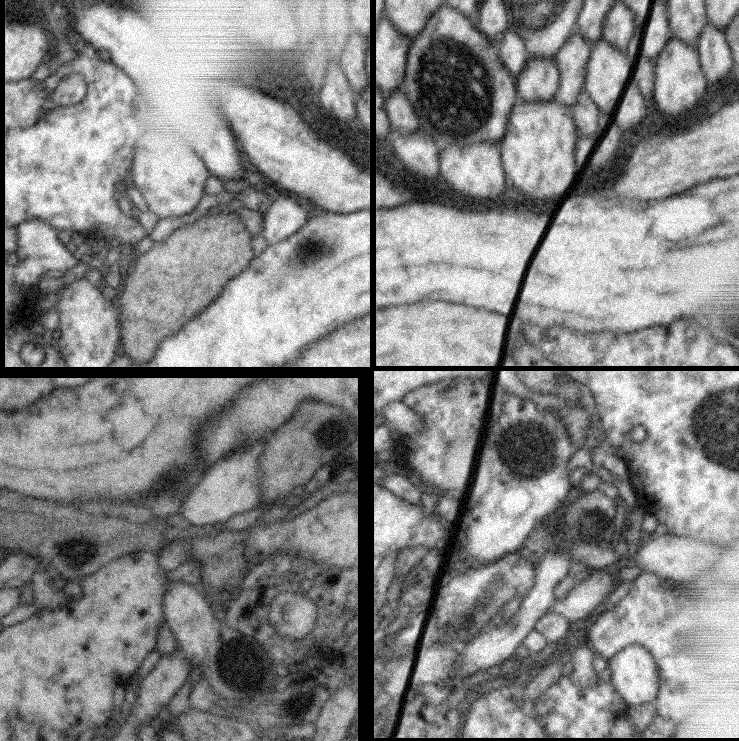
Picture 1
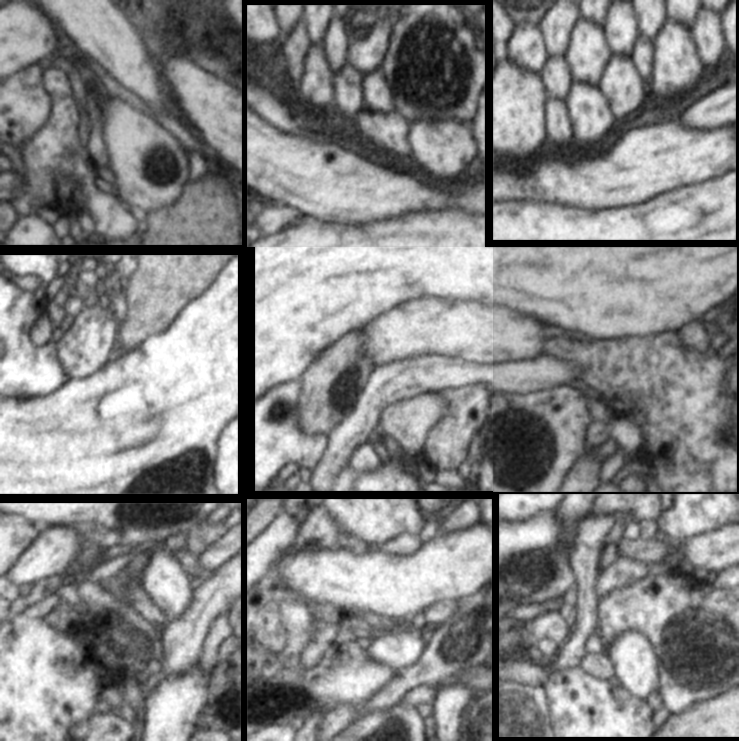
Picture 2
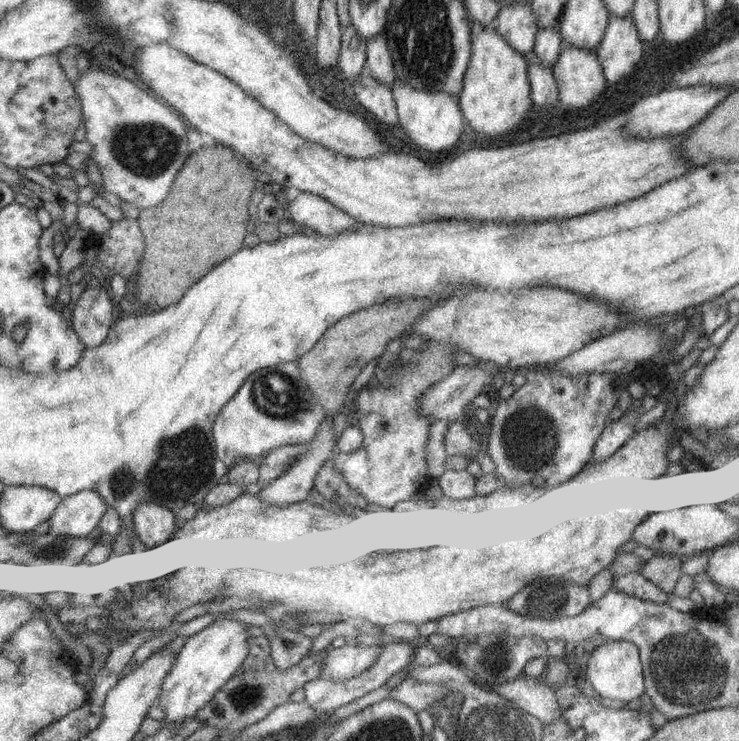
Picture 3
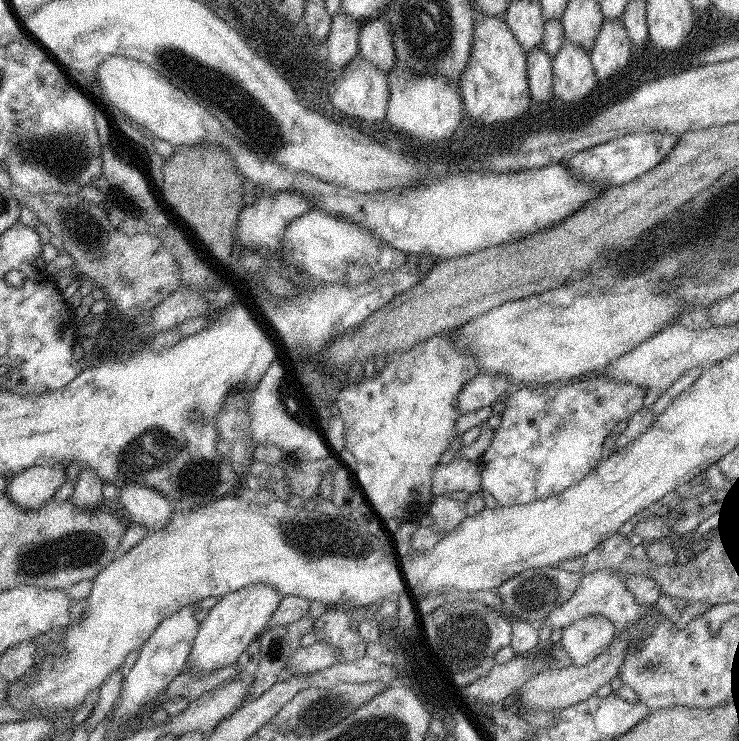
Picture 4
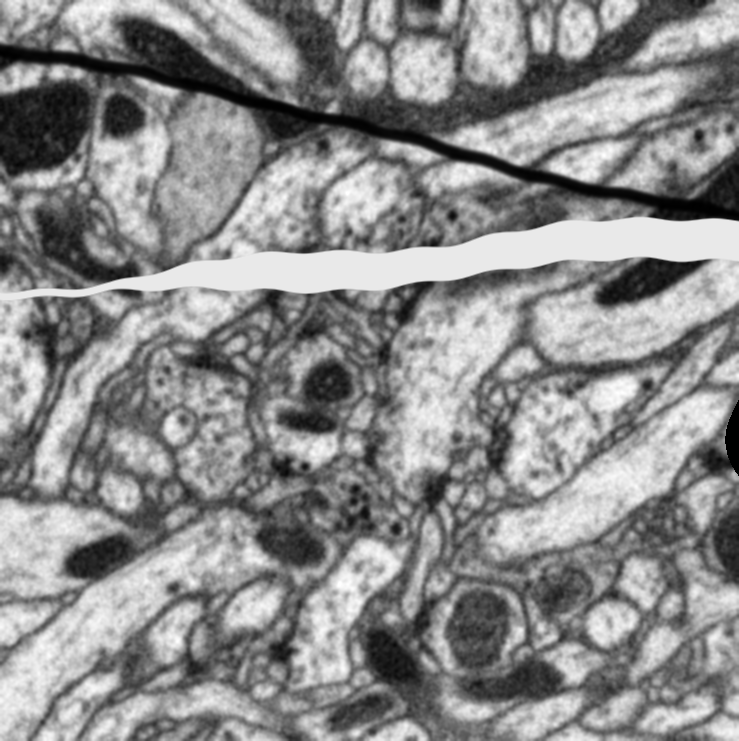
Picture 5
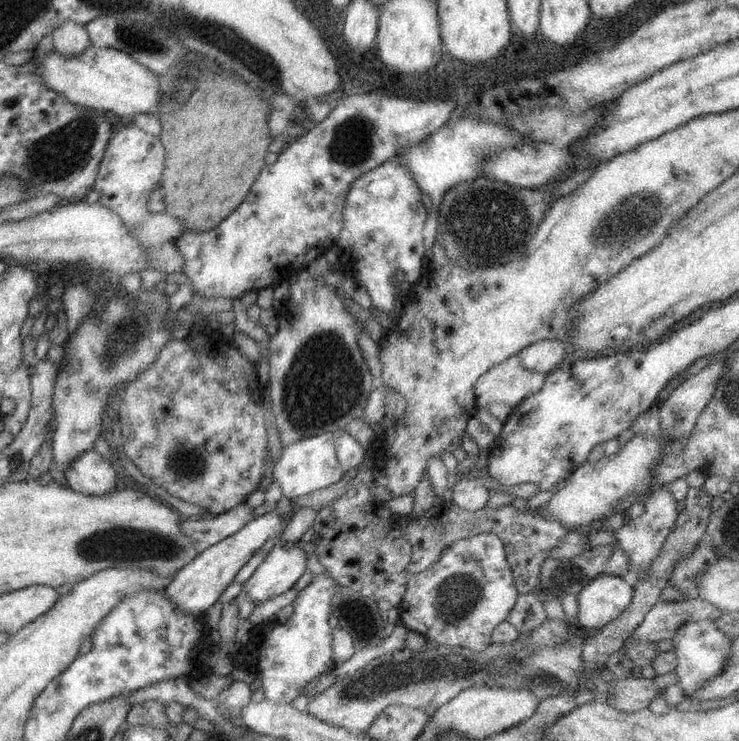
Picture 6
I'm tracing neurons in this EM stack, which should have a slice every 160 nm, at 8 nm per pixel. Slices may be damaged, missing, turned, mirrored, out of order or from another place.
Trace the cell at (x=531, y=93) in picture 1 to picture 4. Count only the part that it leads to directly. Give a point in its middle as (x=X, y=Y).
(x=525, y=20)

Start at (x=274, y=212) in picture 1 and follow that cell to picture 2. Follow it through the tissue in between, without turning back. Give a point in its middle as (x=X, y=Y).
(x=272, y=219)

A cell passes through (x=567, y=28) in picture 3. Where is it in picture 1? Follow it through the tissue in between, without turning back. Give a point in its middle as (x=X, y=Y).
(x=609, y=78)

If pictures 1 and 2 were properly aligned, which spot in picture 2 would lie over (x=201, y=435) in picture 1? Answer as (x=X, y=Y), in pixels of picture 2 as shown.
(x=196, y=434)

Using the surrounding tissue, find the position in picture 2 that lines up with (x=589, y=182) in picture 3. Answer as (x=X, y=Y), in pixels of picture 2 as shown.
(x=582, y=192)

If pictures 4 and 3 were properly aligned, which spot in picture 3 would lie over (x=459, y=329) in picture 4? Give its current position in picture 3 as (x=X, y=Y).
(x=473, y=303)

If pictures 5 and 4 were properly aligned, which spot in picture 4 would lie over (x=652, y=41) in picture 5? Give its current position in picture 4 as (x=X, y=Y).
(x=642, y=63)

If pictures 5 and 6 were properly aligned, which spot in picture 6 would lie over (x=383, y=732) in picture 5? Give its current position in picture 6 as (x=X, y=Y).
(x=373, y=712)

